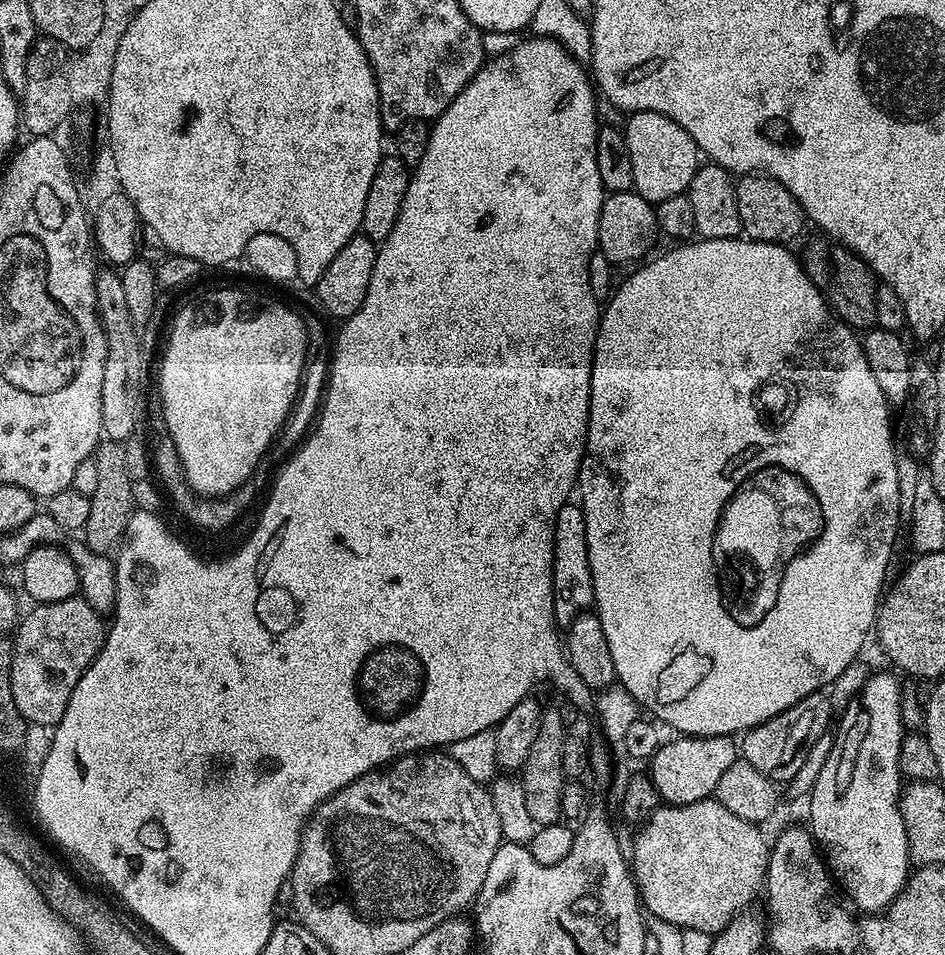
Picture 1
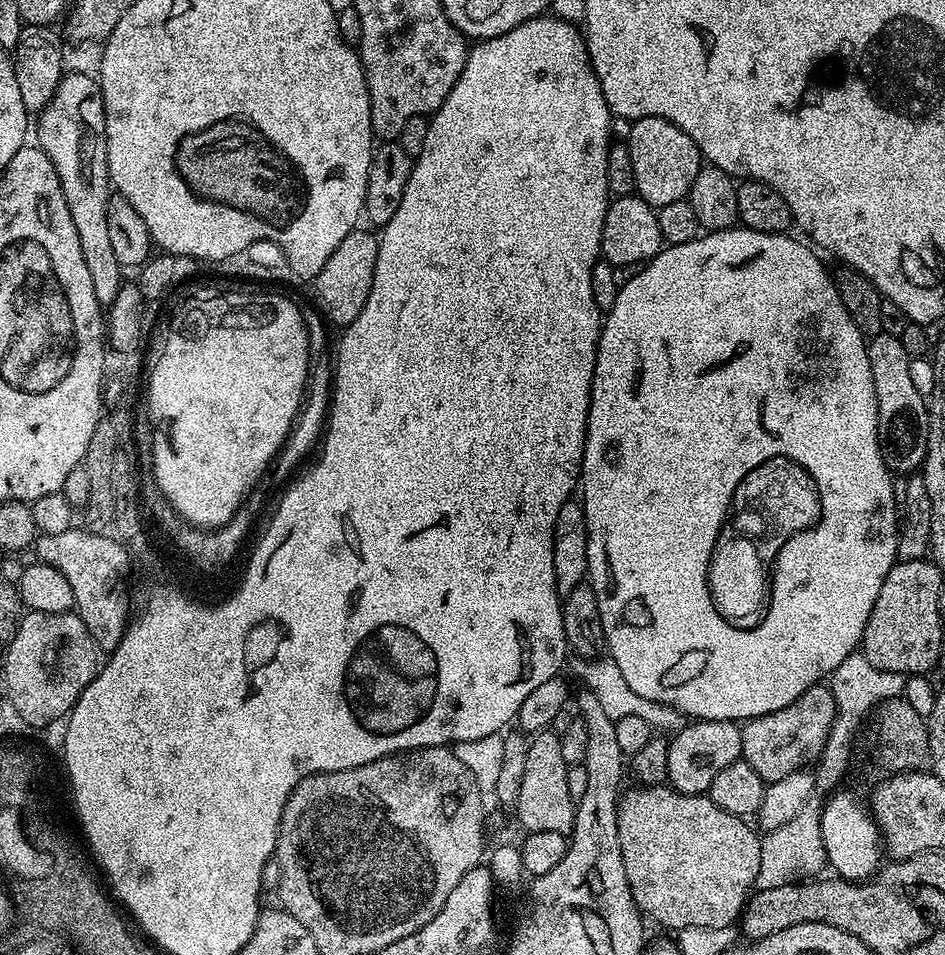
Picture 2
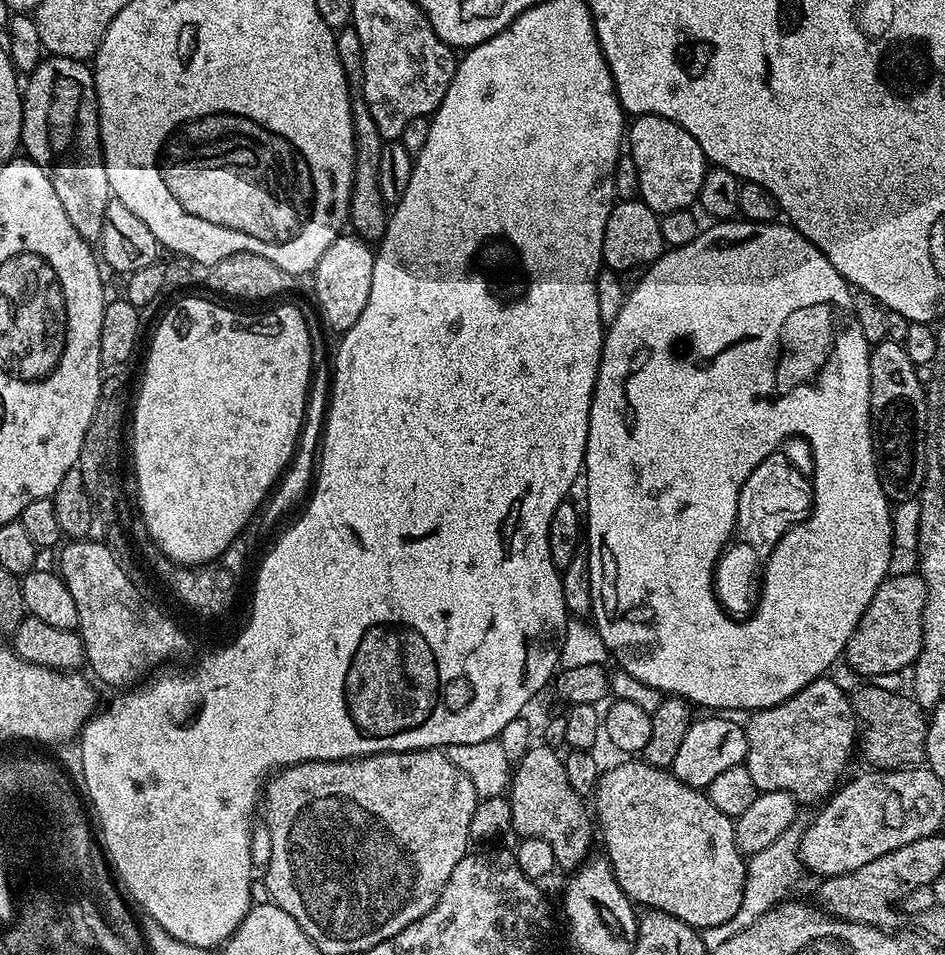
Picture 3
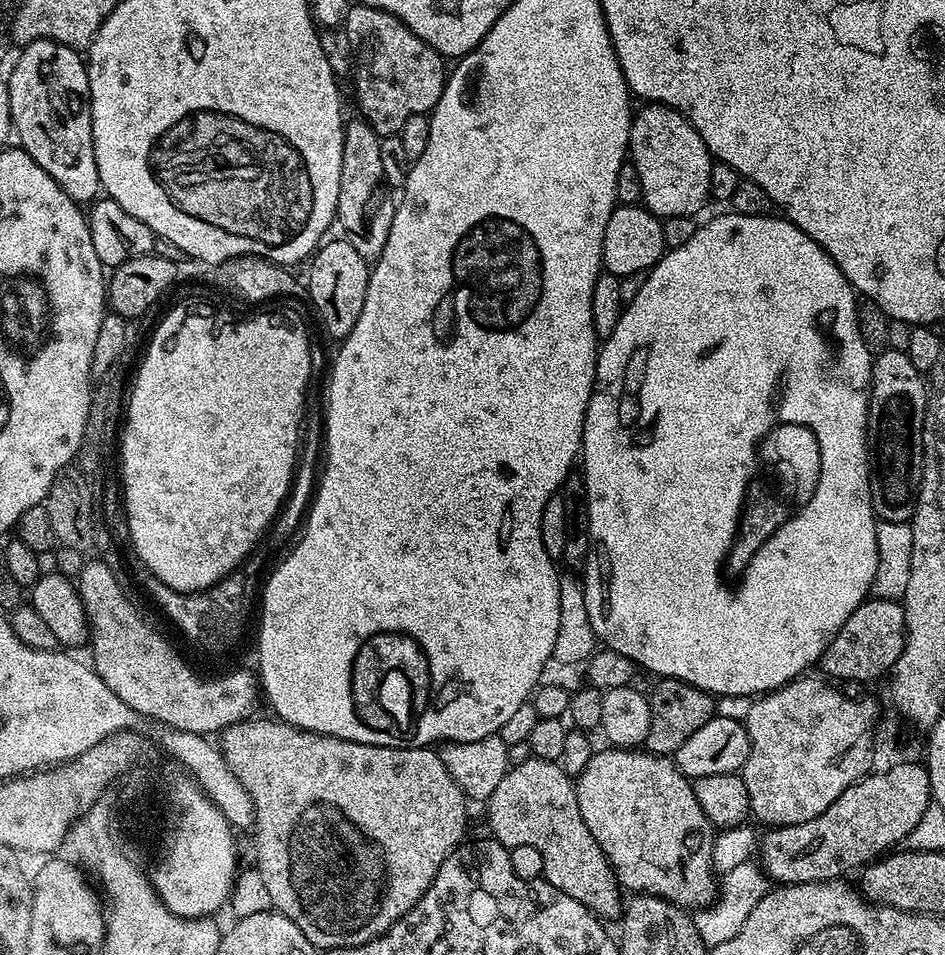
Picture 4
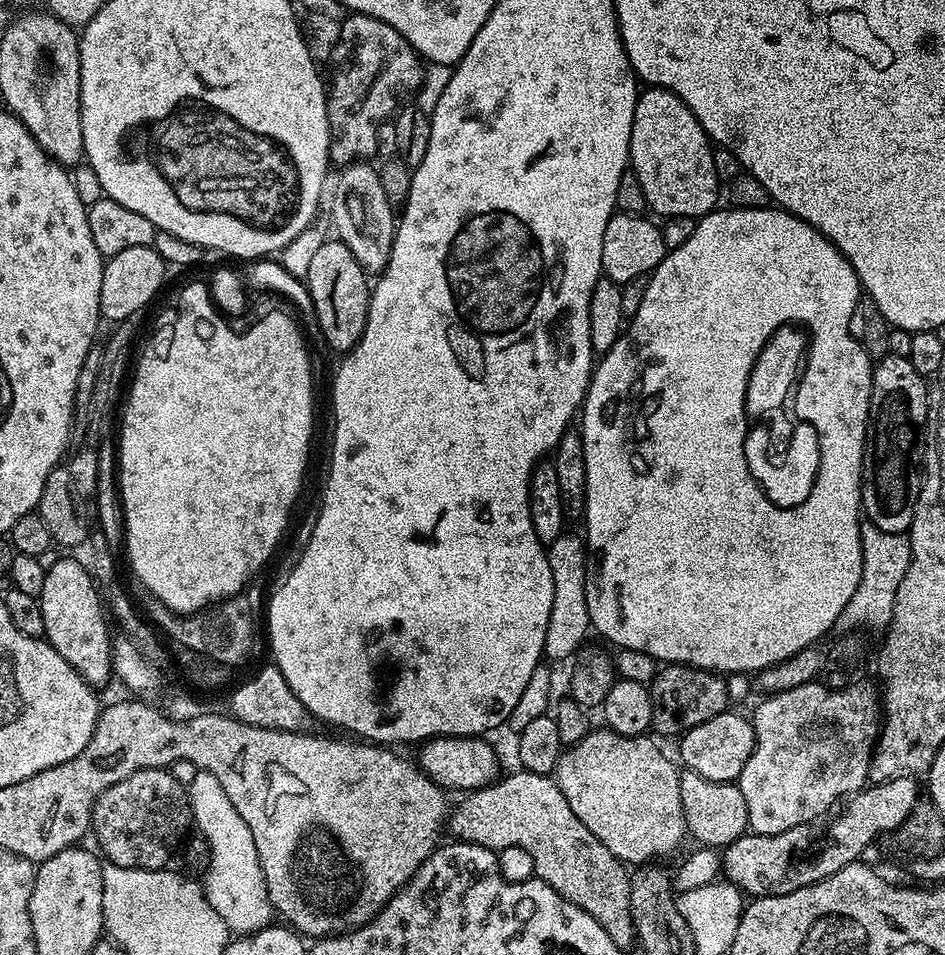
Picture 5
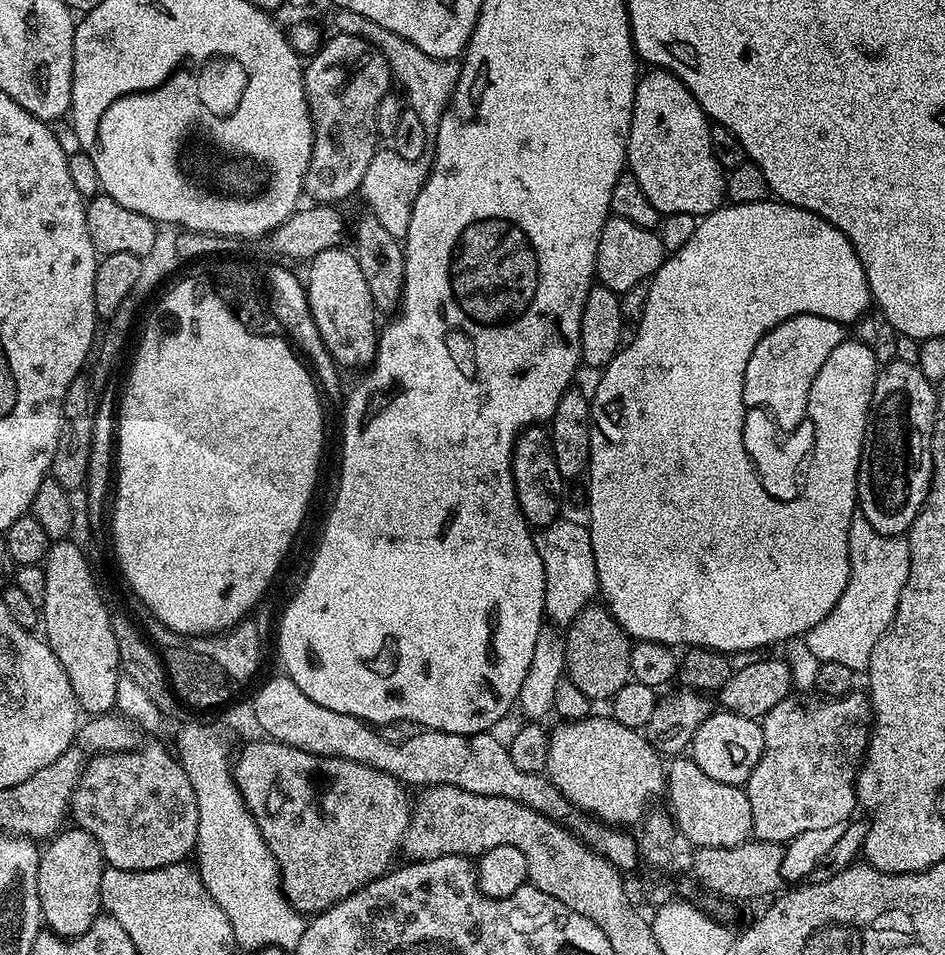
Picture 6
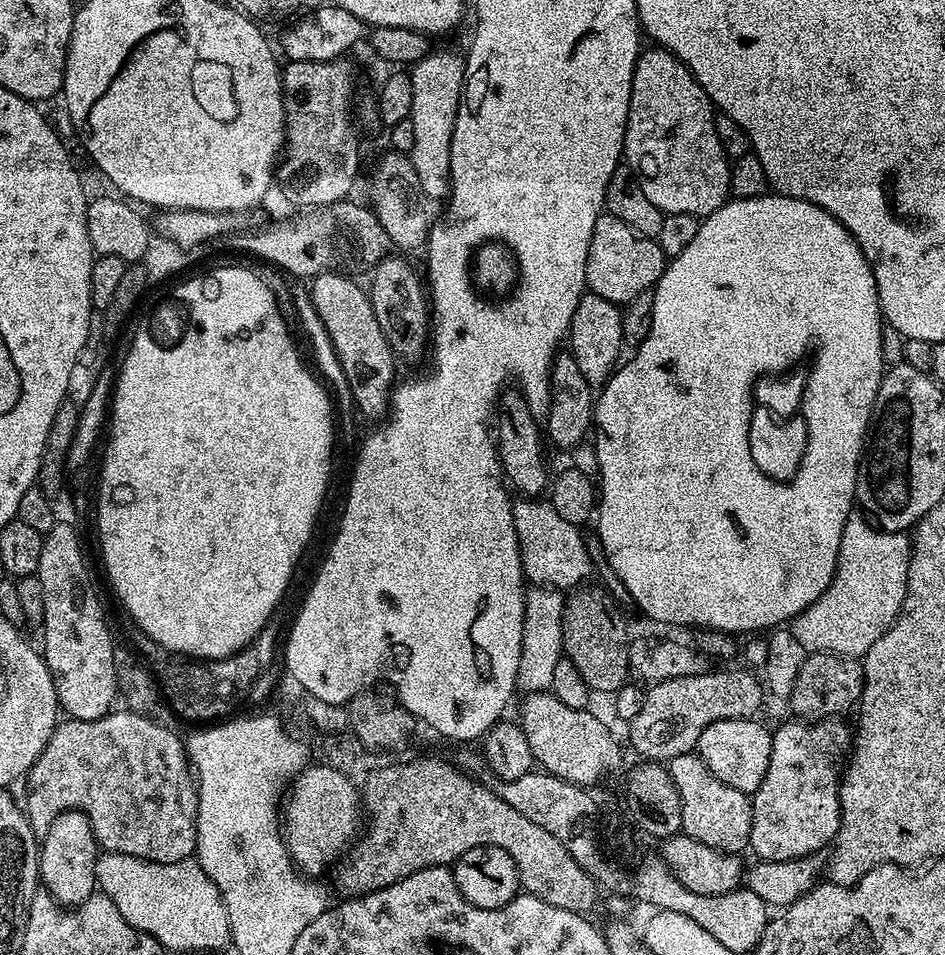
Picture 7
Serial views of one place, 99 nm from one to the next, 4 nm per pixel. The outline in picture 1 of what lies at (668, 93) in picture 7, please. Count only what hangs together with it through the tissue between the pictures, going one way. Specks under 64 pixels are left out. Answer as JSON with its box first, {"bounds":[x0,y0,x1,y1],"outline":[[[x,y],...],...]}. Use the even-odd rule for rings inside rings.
{"bounds":[622,112,698,206],"outline":[[[634,112],[627,120],[628,125],[623,125],[622,131],[634,166],[635,192],[653,206],[666,198],[685,195],[698,167],[698,149],[690,134],[662,114]]]}

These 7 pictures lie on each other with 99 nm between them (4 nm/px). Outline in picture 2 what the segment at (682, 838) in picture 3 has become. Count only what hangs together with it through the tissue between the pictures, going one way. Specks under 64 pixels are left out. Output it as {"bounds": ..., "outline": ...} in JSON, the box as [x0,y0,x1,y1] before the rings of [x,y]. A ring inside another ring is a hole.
{"bounds":[618,786,762,930],"outline":[[[632,786],[629,792],[627,789],[618,801],[618,842],[622,846],[622,862],[626,866],[626,878],[630,882],[630,890],[637,908],[649,921],[651,921],[650,919],[657,920],[662,927],[673,928],[673,930],[682,928],[726,928],[735,925],[743,913],[745,904],[748,903],[748,897],[752,895],[756,888],[758,870],[762,862],[761,837],[758,835],[757,829],[752,824],[751,826],[748,824],[751,823],[745,817],[735,816],[726,810],[722,810],[704,794],[698,796],[682,794],[671,786],[657,786],[654,788]]]}

